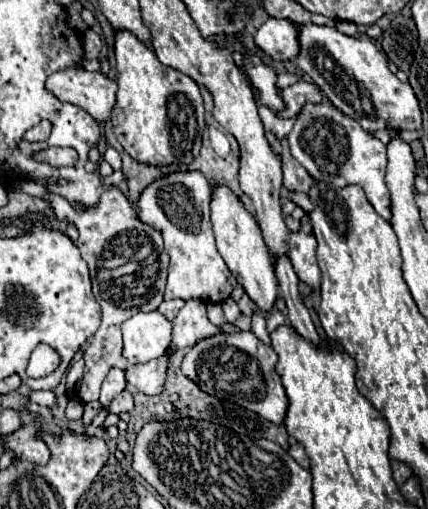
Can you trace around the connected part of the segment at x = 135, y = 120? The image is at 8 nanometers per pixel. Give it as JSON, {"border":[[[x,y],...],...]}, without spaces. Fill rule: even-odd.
{"border":[[[114,31],[114,39],[116,39],[114,55],[116,55],[118,91],[110,117],[116,139],[120,141],[124,151],[134,159],[140,159],[140,163],[160,163],[160,165],[176,163],[178,167],[188,165],[194,159],[194,145],[196,145],[196,155],[200,151],[202,131],[204,131],[204,105],[196,81],[172,67],[162,65],[154,55],[154,51],[146,47],[142,41],[138,41],[134,33]]]}

